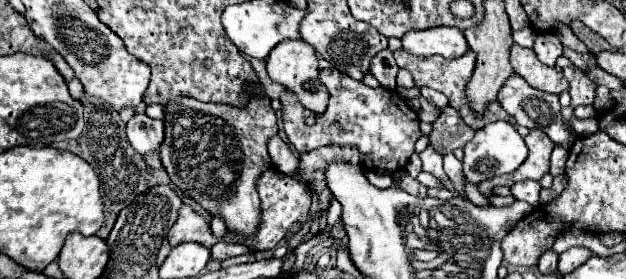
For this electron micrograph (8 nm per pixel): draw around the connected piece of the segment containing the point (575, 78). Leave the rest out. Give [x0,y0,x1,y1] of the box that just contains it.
[562,67,596,107]

